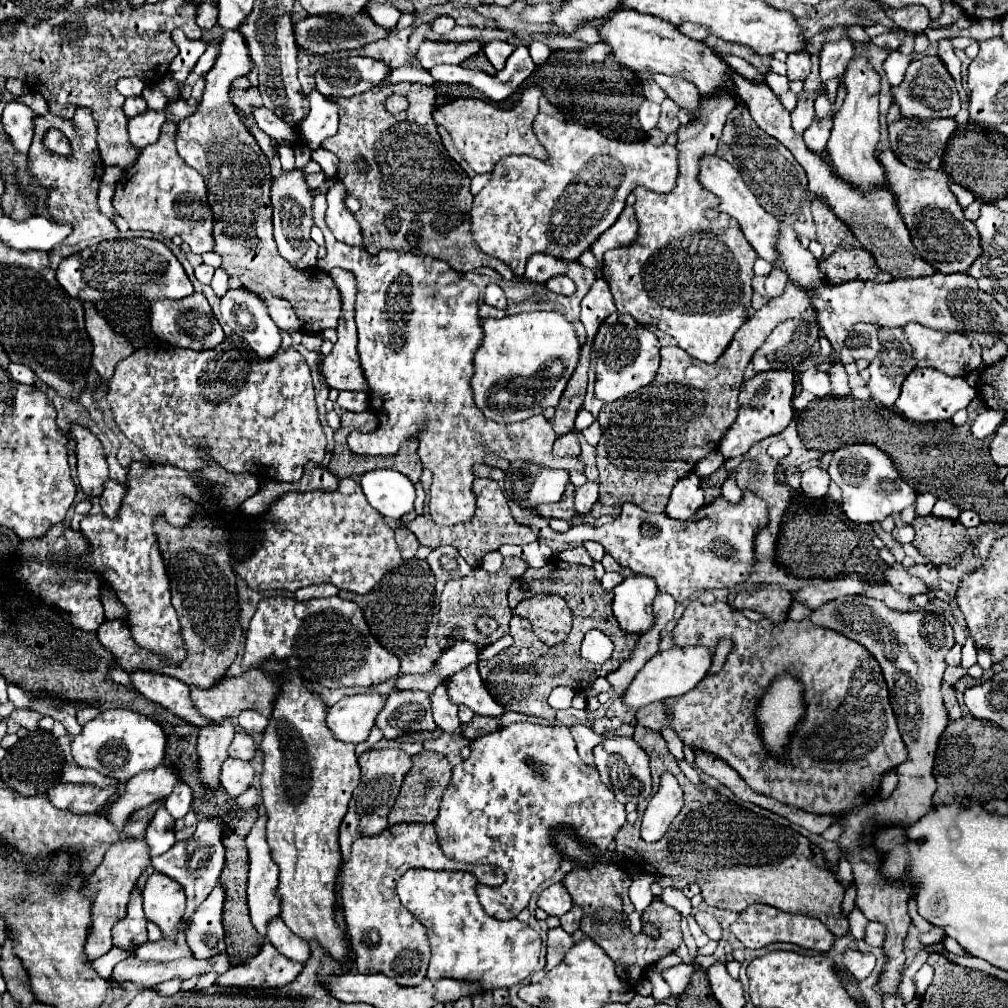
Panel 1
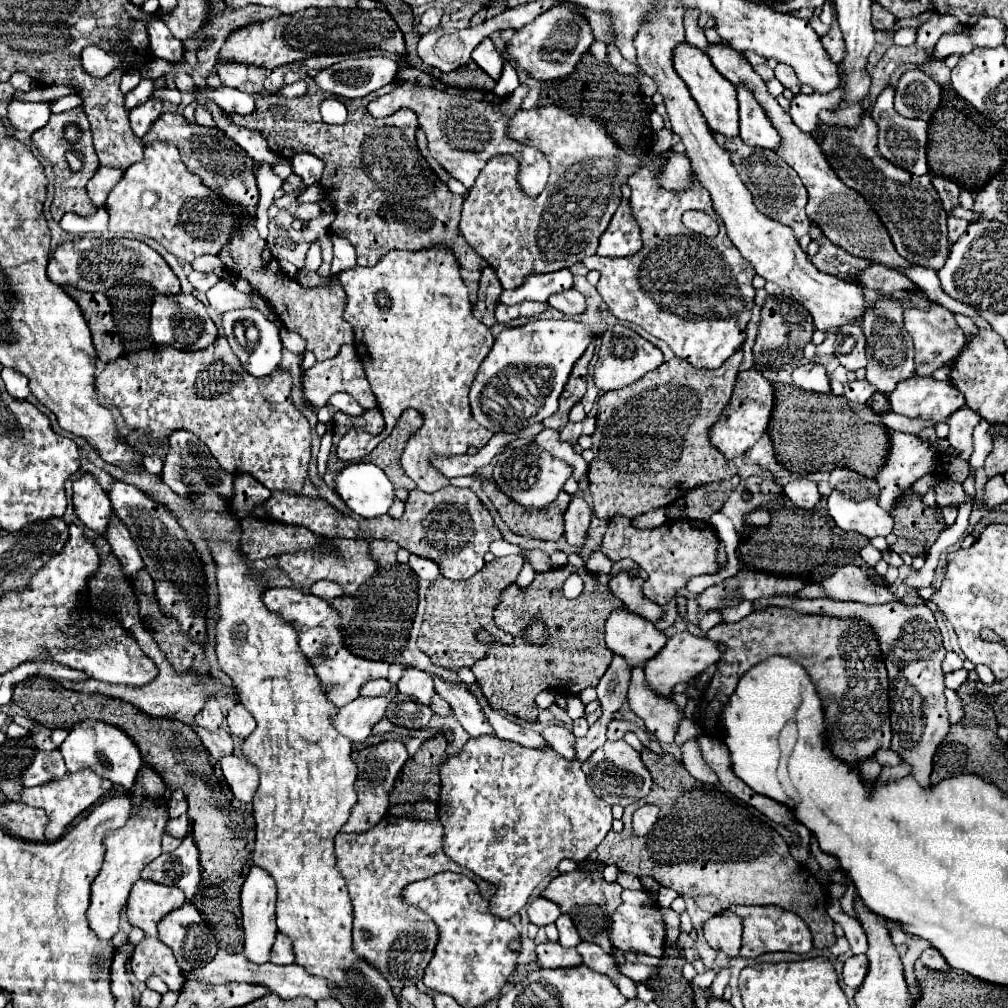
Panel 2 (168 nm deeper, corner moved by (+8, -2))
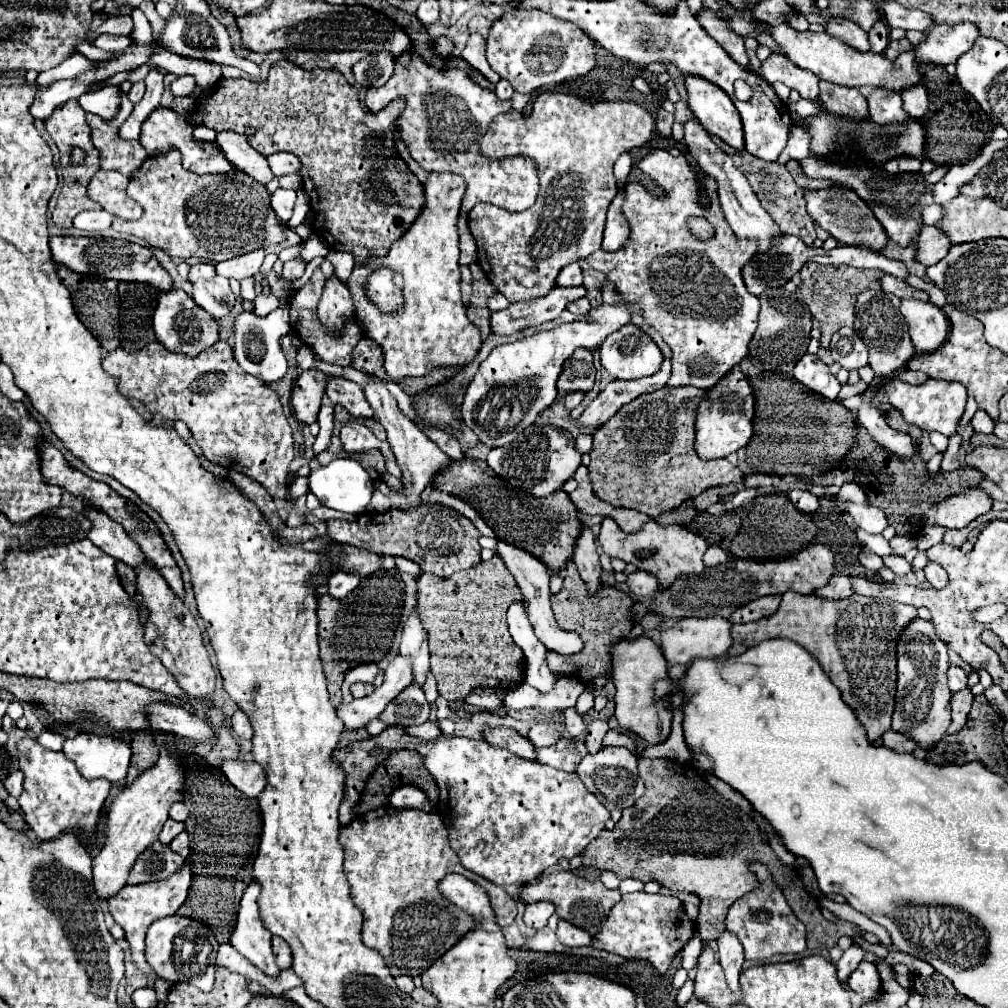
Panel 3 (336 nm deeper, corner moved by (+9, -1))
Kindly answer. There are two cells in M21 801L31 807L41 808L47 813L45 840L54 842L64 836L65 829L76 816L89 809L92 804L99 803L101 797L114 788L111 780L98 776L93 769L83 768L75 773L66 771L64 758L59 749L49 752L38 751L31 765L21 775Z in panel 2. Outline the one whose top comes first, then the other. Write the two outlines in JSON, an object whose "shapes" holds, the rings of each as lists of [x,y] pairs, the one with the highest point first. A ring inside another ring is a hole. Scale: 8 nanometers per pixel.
{"shapes":[[[[59,749],[38,751],[32,764],[21,775],[21,784],[23,787],[41,786],[53,779],[61,779],[65,774],[64,758]]],[[[83,768],[75,773],[66,771],[61,779],[53,779],[41,786],[23,787],[21,801],[31,807],[41,808],[47,813],[48,822],[45,825],[45,840],[54,842],[64,836],[65,829],[76,816],[89,809],[92,804],[99,803],[101,797],[114,788],[111,780],[98,776],[93,769]]]]}

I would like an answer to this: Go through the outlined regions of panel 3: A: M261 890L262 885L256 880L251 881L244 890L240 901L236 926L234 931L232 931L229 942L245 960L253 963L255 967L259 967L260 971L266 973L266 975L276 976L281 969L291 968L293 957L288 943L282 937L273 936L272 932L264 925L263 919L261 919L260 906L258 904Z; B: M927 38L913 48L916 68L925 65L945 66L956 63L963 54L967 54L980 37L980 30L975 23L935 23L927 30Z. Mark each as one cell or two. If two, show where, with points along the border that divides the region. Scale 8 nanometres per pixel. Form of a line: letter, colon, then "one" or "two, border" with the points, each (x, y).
A: two, border (273, 936), (270, 940), (270, 946), (275, 963), (280, 970)
B: one

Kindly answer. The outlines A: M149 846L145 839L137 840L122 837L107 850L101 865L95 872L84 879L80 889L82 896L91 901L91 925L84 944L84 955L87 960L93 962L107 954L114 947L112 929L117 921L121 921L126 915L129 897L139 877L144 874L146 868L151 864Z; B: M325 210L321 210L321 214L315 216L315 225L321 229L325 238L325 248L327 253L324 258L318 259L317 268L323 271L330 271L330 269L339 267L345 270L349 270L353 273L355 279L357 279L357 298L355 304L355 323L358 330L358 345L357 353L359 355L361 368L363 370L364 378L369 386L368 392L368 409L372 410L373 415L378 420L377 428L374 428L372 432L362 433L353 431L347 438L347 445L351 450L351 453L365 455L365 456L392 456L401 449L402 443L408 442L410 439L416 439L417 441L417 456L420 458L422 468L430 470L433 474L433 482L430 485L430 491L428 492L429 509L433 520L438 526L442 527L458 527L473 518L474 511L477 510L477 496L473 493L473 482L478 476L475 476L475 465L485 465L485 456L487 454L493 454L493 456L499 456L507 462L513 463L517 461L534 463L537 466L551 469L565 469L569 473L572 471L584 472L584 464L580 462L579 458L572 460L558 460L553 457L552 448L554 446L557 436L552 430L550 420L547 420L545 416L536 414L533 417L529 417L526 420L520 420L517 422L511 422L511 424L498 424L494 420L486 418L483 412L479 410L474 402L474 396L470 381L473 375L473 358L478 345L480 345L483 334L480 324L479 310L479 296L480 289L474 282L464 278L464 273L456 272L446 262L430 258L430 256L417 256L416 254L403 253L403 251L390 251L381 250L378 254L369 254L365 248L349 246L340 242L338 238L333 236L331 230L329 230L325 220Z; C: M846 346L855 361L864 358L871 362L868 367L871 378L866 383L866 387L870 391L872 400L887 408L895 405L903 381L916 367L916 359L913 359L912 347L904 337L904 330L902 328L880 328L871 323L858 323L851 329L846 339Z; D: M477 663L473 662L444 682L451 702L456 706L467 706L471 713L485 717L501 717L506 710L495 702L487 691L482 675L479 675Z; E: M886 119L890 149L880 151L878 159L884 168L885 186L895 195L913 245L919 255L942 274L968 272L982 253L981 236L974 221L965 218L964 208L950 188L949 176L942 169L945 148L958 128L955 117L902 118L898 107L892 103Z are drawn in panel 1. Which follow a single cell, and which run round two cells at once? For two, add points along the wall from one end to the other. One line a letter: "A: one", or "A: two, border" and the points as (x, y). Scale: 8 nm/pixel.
A: one
B: one
C: two, border (880, 328), (877, 333), (880, 349), (872, 358), (872, 361)
D: one
E: two, border (891, 148), (896, 157), (908, 167), (941, 169)

